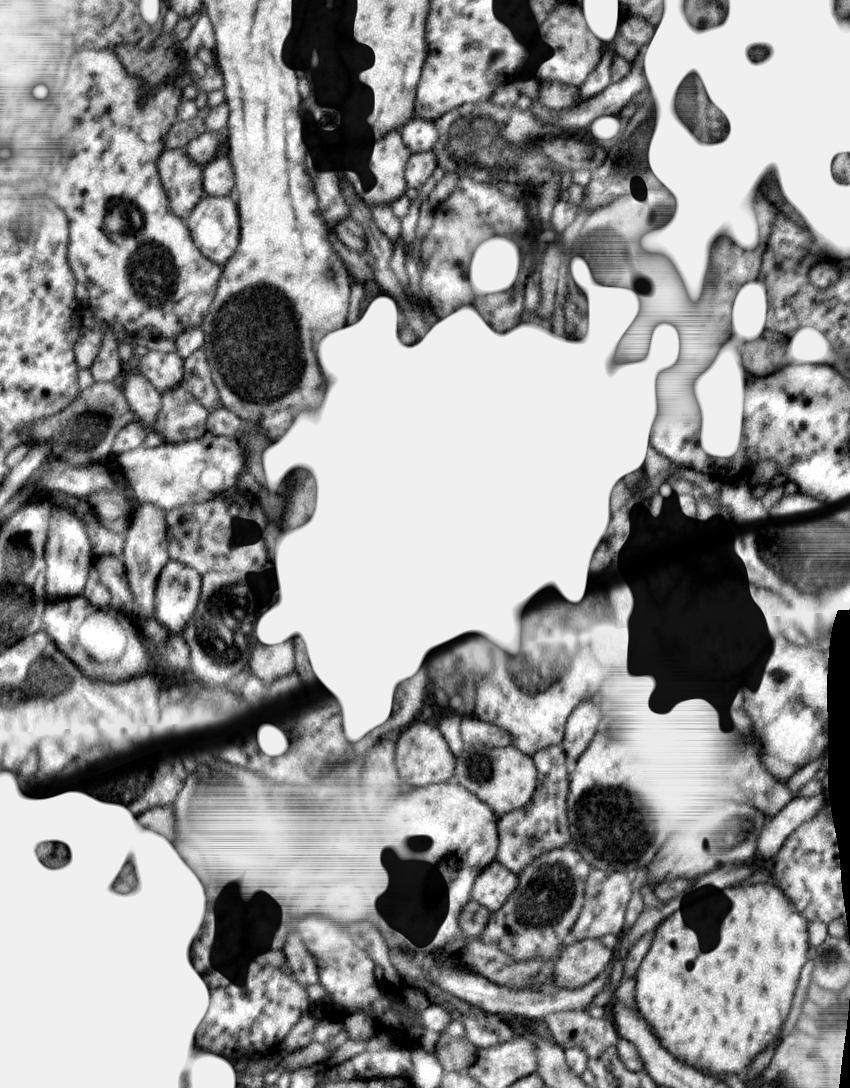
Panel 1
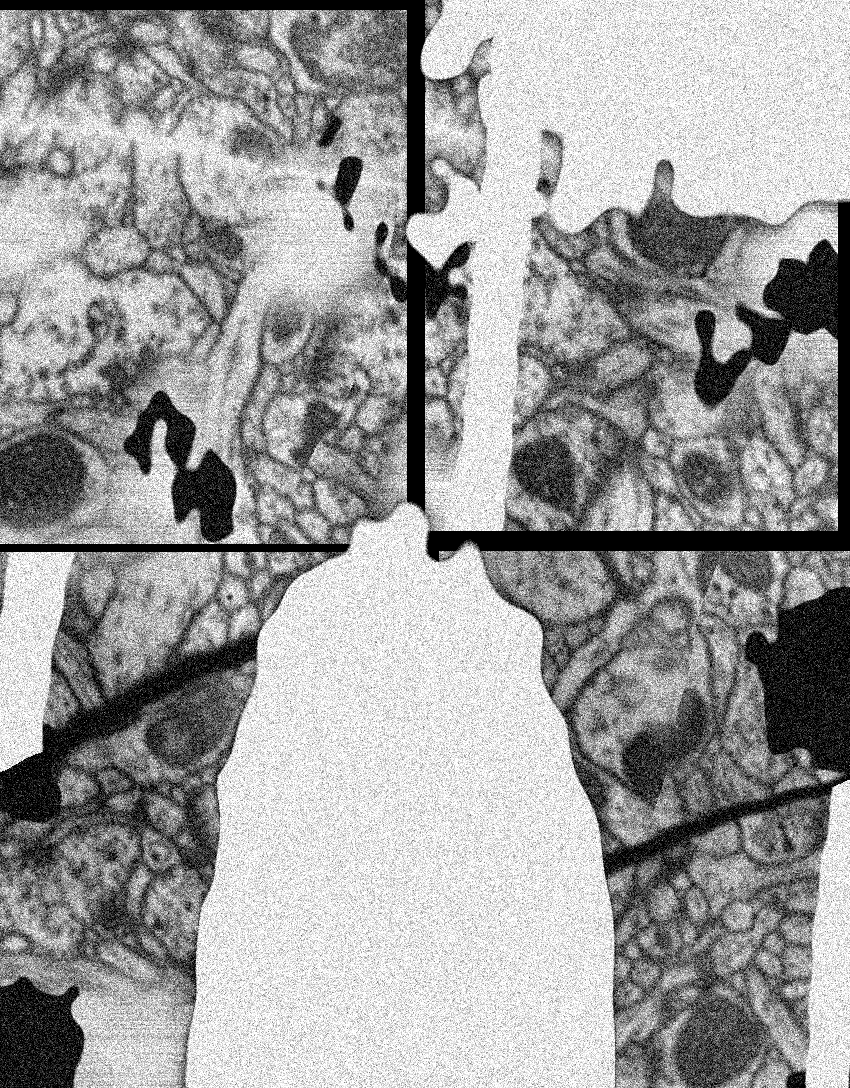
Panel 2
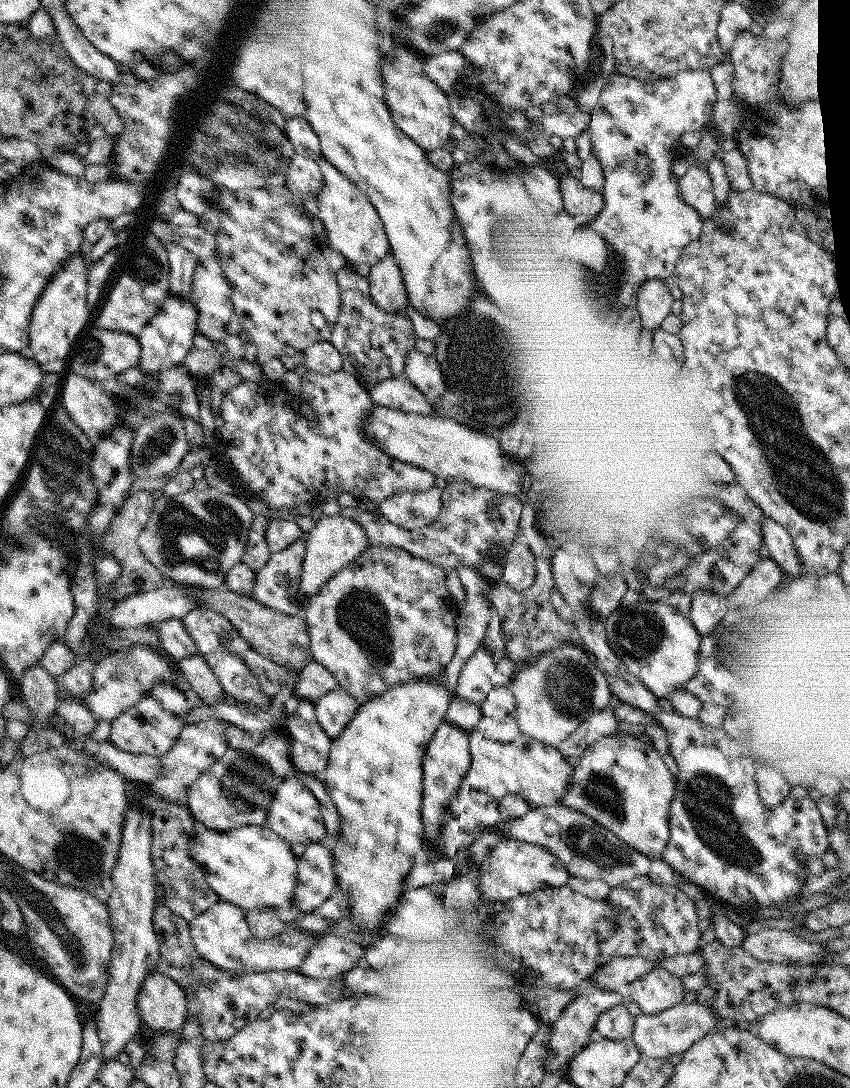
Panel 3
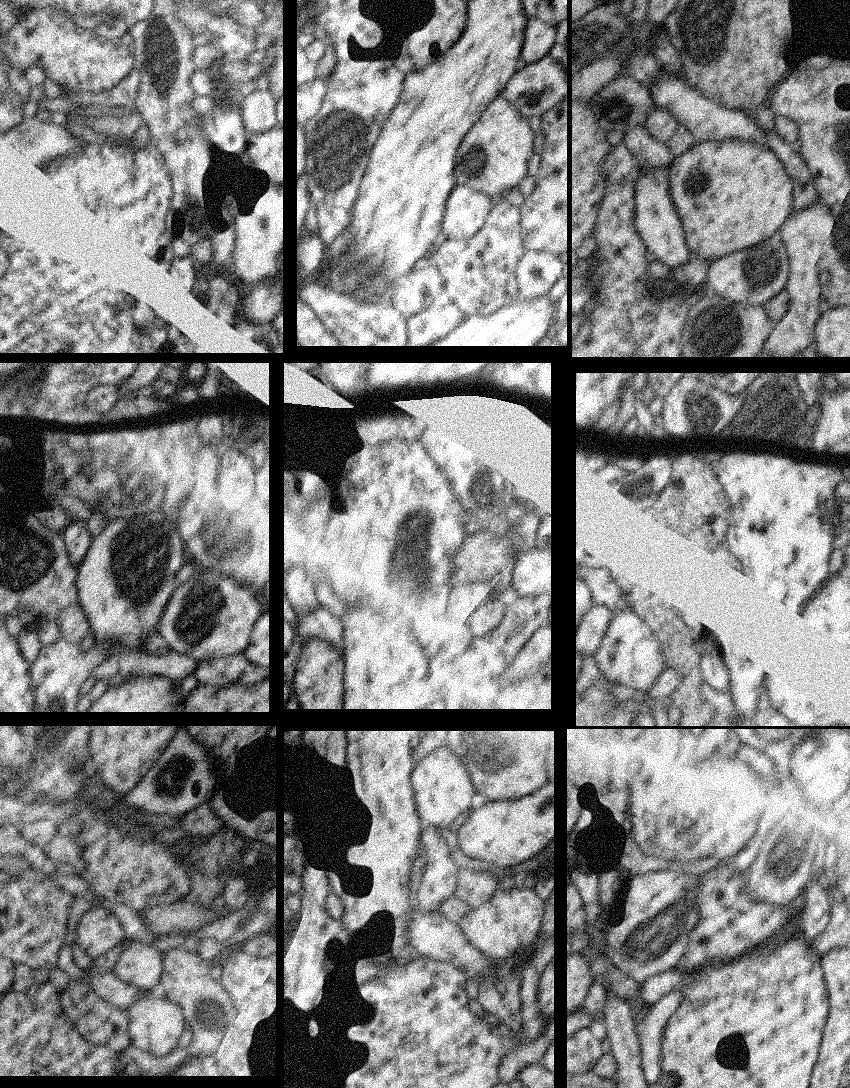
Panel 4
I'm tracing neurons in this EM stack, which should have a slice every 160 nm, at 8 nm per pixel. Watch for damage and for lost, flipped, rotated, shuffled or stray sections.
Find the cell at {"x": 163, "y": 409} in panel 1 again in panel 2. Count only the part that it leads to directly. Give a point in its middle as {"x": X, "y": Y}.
{"x": 780, "y": 422}

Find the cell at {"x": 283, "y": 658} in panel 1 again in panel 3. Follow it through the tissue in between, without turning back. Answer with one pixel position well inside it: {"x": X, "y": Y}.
{"x": 479, "y": 679}

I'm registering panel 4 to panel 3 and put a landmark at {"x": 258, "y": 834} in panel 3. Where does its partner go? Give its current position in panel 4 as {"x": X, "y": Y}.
{"x": 484, "y": 804}

